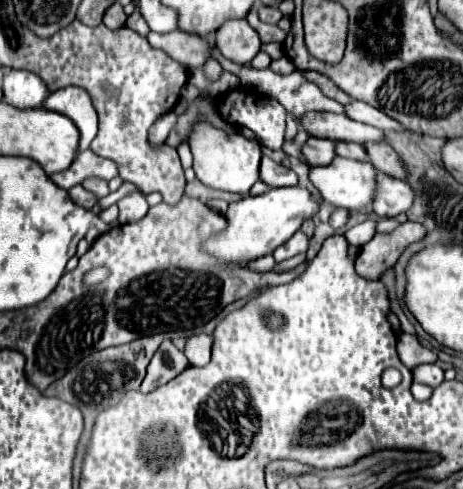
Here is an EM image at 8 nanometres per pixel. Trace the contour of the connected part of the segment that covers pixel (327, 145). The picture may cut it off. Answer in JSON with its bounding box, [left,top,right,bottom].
[301,138,335,166]

